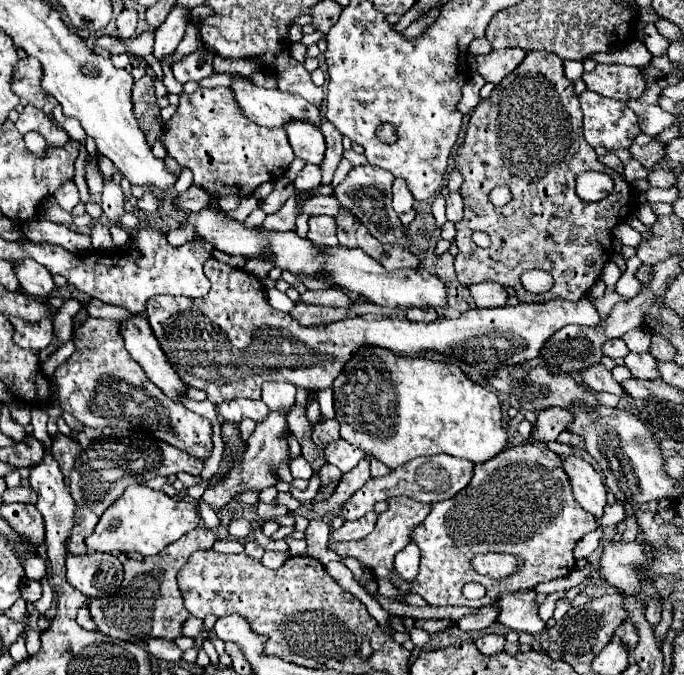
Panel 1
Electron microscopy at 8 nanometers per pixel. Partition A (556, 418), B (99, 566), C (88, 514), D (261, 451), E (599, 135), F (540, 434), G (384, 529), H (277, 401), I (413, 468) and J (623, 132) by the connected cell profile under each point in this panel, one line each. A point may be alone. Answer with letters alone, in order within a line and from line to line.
A F
B
C
D
E J
G
H
I

